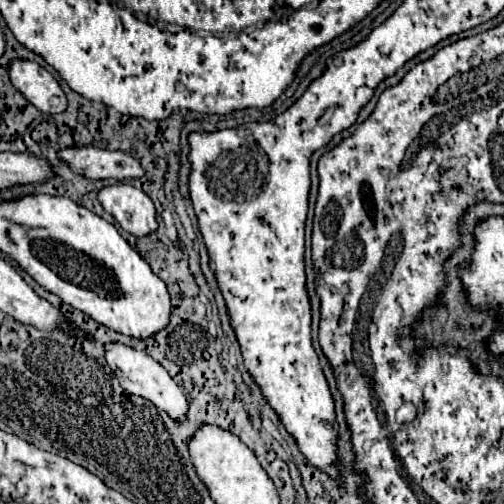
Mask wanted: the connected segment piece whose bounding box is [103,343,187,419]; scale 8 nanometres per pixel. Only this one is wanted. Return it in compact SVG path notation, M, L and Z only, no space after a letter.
M105 343L103 351L105 351L107 365L111 367L115 379L121 383L123 389L127 389L133 395L139 395L139 397L151 401L157 409L167 411L169 417L173 417L173 419L185 417L185 413L187 413L187 399L185 399L181 387L169 377L169 373L155 359L151 359L145 351L133 349L133 347L123 345L123 343Z

